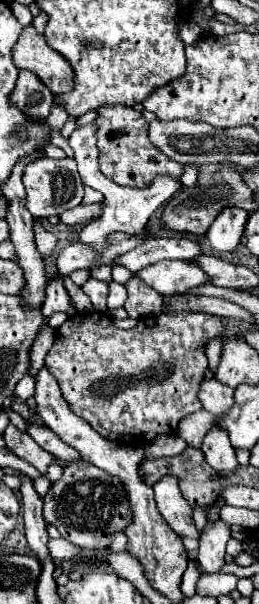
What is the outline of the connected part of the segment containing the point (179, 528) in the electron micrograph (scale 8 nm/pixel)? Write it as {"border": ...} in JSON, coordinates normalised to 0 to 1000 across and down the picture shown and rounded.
{"border":[[[641,786],[595,803],[595,826],[618,853],[695,889],[772,889],[741,863],[741,839],[718,833],[718,826],[703,826],[680,790]]]}

